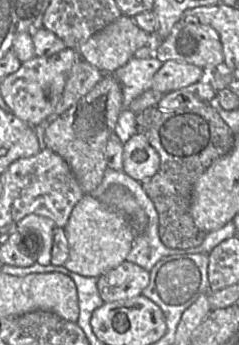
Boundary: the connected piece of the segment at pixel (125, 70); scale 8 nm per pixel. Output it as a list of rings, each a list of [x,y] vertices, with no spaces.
[[[156,56],[147,59],[132,58],[111,73],[121,86],[123,110],[129,110],[130,103],[151,88],[154,75],[163,64]]]

